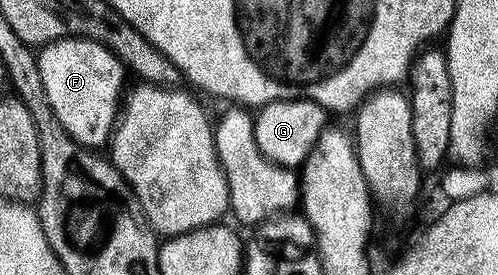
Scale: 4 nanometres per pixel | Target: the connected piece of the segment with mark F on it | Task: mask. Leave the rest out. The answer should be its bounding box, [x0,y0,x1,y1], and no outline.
[37,39,128,148]

